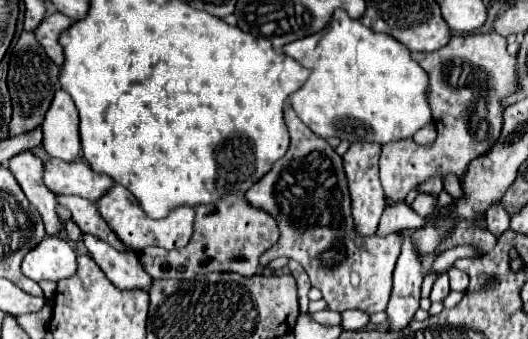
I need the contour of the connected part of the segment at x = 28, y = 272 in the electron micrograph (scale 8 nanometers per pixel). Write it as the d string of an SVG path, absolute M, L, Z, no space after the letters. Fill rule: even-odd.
M45 236L37 248L23 258L23 274L35 282L65 280L77 270L77 254L59 236Z

